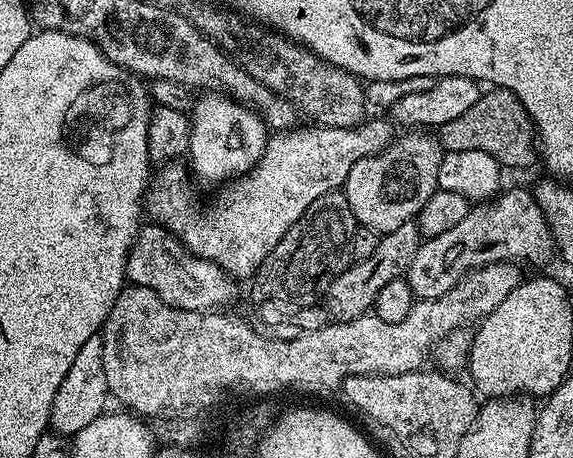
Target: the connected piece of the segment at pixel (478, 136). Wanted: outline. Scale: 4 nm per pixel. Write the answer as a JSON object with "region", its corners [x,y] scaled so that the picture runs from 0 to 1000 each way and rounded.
{"region":[[[873,192],[848,194],[839,214],[829,218],[829,227],[822,227],[822,236],[815,236],[815,245],[808,245],[808,253],[801,253],[796,262],[787,262],[766,277],[766,308],[771,330],[808,332],[810,328],[827,328],[829,332],[850,332],[850,341],[857,341],[881,367],[888,367],[888,362],[923,362],[928,358],[930,345],[934,354],[930,262],[895,203]]]}

